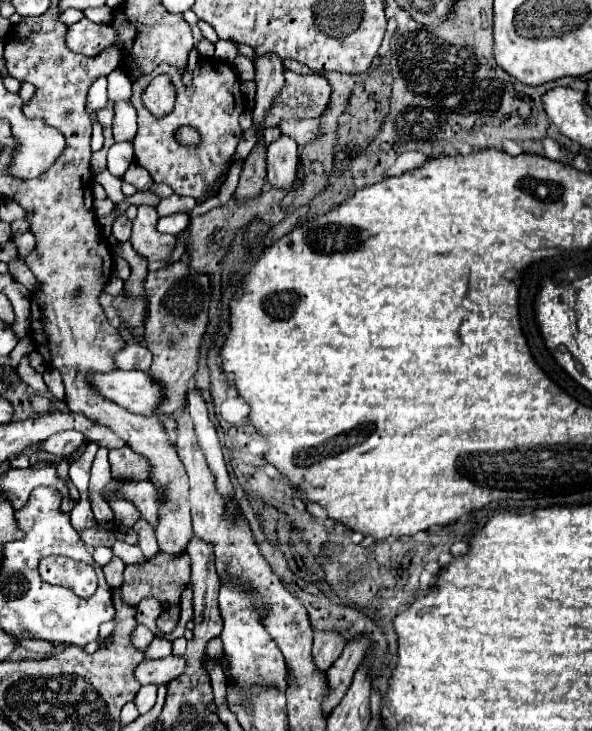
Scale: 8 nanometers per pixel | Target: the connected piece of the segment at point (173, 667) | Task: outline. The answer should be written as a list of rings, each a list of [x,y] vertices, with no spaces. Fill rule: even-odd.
[[[166,656],[160,660],[142,660],[134,670],[134,676],[140,684],[168,684],[170,680],[178,678],[186,668],[184,656]]]

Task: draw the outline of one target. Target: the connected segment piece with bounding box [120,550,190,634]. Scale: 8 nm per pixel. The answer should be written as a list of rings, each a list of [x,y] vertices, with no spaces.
[[[158,550],[156,556],[144,560],[142,564],[128,564],[124,570],[124,584],[120,586],[120,594],[122,594],[122,602],[128,606],[136,606],[142,598],[158,598],[160,602],[166,602],[168,608],[158,616],[156,626],[160,628],[160,632],[170,634],[178,620],[180,620],[180,594],[184,592],[184,588],[190,584],[190,556],[188,552],[180,552],[180,554],[166,554],[162,550]]]

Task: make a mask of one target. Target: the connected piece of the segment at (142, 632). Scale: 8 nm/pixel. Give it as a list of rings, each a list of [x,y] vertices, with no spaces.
[[[138,624],[138,626],[136,626],[136,630],[134,630],[132,640],[134,640],[134,646],[136,646],[138,650],[142,650],[142,652],[144,652],[144,650],[150,646],[150,642],[154,640],[154,634],[152,634],[146,626]]]

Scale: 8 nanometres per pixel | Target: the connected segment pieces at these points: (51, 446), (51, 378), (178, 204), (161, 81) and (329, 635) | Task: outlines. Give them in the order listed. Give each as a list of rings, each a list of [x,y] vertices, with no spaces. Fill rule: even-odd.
[[[66,430],[66,432],[50,436],[40,448],[56,456],[68,456],[82,444],[82,438],[84,436],[78,430]]]
[[[49,367],[43,373],[43,379],[45,384],[48,386],[50,392],[56,398],[56,400],[61,401],[64,399],[65,388],[62,382],[62,378],[58,370]]]
[[[173,194],[161,199],[156,206],[159,217],[164,217],[174,213],[188,213],[196,206],[196,200],[192,197],[184,197]]]
[[[168,76],[154,78],[154,82],[144,90],[142,100],[152,114],[156,116],[168,114],[174,106],[174,86],[170,84],[170,78]]]
[[[316,630],[314,632],[312,654],[322,672],[326,672],[332,666],[332,662],[338,660],[344,646],[346,646],[346,638],[340,632],[334,632],[334,630]]]

